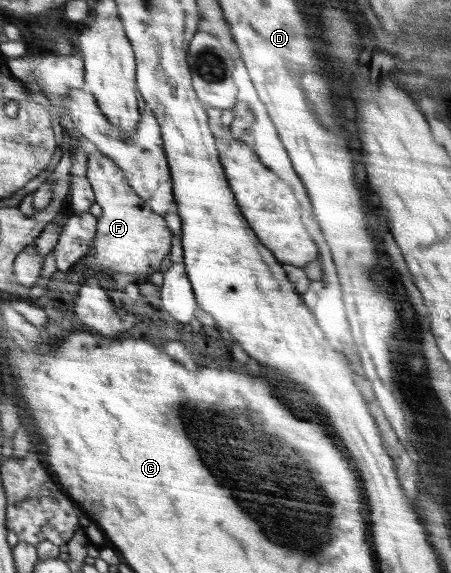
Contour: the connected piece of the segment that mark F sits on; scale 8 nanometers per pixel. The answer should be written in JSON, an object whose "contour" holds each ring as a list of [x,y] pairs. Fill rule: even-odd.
{"contour":[[[94,151],[89,154],[86,177],[102,213],[98,217],[93,246],[78,263],[109,275],[111,272],[133,274],[139,276],[140,281],[159,272],[159,265],[170,254],[172,246],[172,233],[163,216],[152,211],[150,205],[131,188],[122,170],[102,152]]]}

